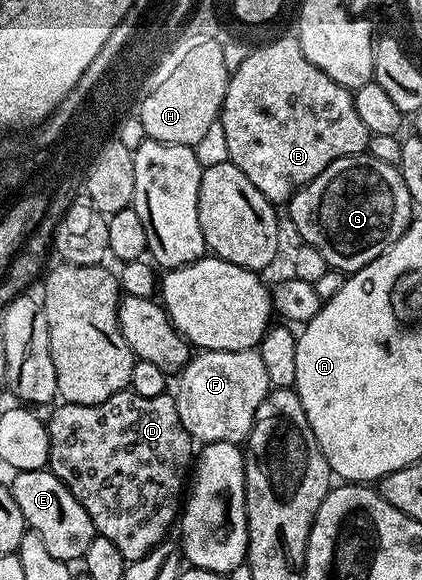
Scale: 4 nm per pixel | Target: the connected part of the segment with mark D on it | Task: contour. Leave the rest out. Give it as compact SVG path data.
M128 388L109 396L109 400L105 400L101 404L90 406L89 404L63 402L56 405L55 408L56 410L52 412L51 418L46 419L47 435L49 436L49 460L47 461L47 466L51 473L57 476L57 480L61 480L61 484L65 484L65 488L69 488L69 492L73 492L77 504L81 504L81 508L85 508L85 512L89 512L89 520L93 520L96 535L112 542L120 550L121 556L127 563L130 564L141 560L141 556L153 552L153 548L157 548L165 541L170 535L167 533L170 532L171 525L174 522L176 525L177 519L181 514L181 495L184 493L185 483L188 481L189 471L193 466L193 450L191 454L193 439L189 436L189 432L185 432L185 424L181 424L181 416L177 416L177 404L174 397L170 393L165 393L161 396L137 396Z

